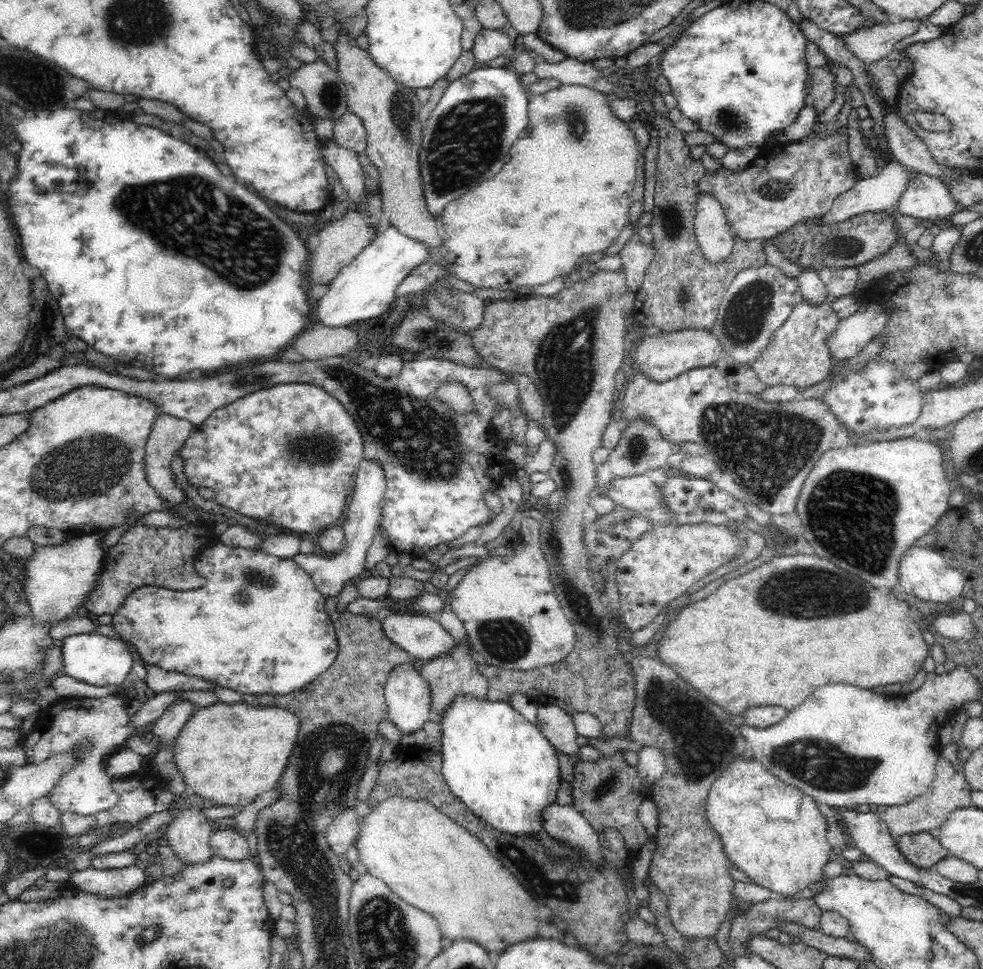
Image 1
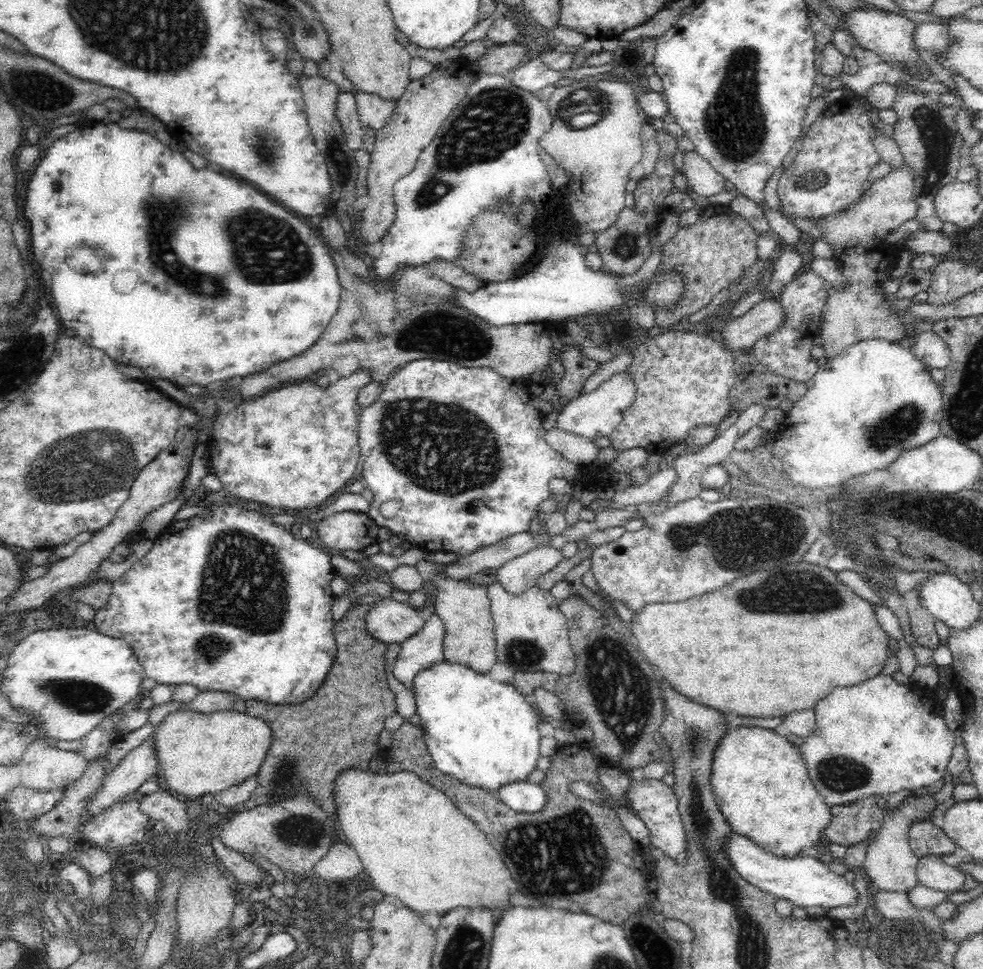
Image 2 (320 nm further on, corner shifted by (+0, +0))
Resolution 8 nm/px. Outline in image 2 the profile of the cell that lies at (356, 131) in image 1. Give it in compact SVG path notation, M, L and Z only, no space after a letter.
M355 93L357 113L364 129L380 130L391 118L396 101L385 100L374 93Z

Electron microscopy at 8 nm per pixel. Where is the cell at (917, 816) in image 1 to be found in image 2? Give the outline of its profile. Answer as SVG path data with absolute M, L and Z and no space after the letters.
M910 795L895 811L883 815L882 826L873 834L874 839L868 846L861 871L871 890L906 893L919 884L915 873L920 858L911 850L908 828L914 821L926 821L928 812L934 810L935 806L936 802L930 795L924 797Z

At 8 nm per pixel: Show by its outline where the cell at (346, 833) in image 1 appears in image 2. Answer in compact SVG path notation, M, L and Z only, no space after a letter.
M340 839L334 843L330 852L316 864L313 874L324 881L342 883L363 872L363 865L358 854L348 842Z

